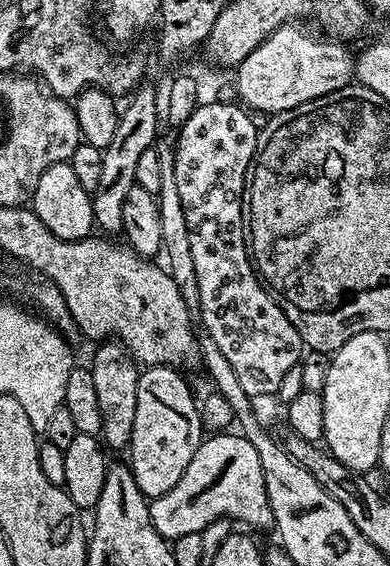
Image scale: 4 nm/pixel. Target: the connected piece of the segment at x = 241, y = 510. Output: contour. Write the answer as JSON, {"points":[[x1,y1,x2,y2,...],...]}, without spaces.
{"points":[[219,431,204,439,197,447,197,455,189,459,185,475,165,495,150,498,149,504,153,527,171,543,181,535,202,533,218,517,230,517,235,523,244,521,252,525,247,526,252,530,270,530,275,523,257,447,235,431]]}

